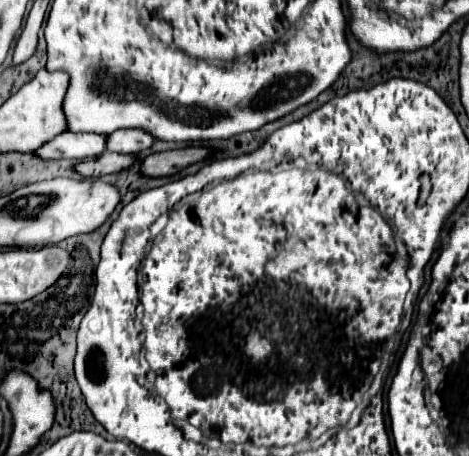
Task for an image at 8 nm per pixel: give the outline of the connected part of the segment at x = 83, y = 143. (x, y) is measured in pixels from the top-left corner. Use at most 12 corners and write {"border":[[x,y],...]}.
{"border":[[61,133],[35,153],[41,159],[91,159],[107,135]]}

